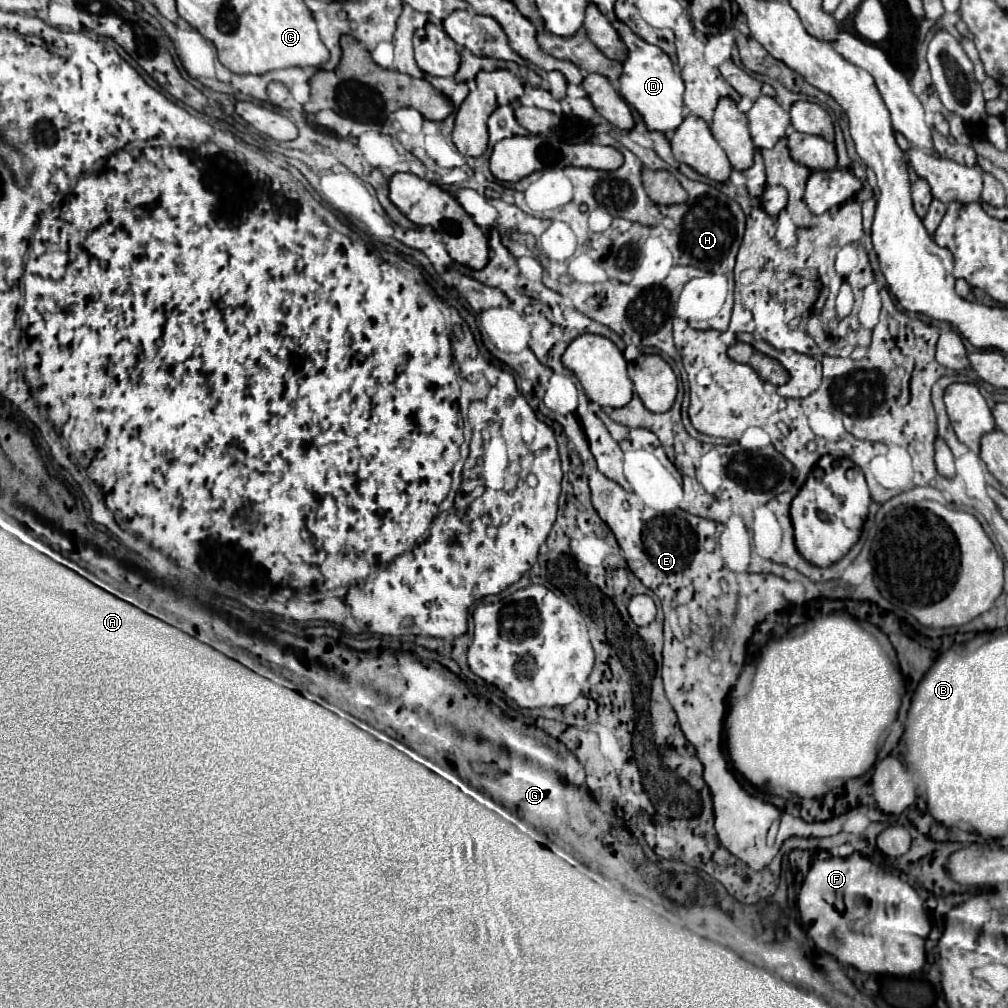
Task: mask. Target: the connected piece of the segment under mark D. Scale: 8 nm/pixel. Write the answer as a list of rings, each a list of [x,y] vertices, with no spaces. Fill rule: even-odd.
[[[615,19],[611,23],[615,31],[621,35],[623,43],[629,49],[629,55],[623,63],[623,75],[619,77],[619,95],[635,107],[635,111],[643,117],[643,123],[649,131],[661,131],[661,133],[671,133],[675,131],[683,119],[683,81],[675,73],[671,59],[655,45],[649,45],[641,37],[637,37],[623,21]]]

